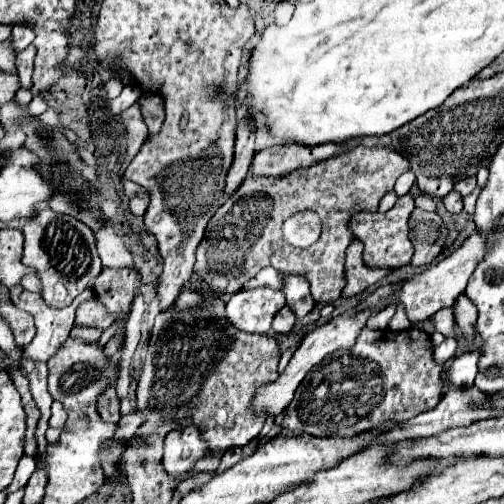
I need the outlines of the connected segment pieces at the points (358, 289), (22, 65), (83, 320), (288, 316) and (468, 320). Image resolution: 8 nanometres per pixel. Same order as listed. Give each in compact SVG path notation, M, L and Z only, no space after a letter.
M352 239L350 247L346 249L346 287L342 289L342 297L354 297L358 293L362 293L364 289L368 289L370 285L378 283L386 273L386 269L370 269L370 267L364 267L362 263L362 249L364 245L358 241L358 239Z
M30 45L24 51L16 55L16 67L18 67L18 77L20 77L20 87L30 89L32 87L32 65L36 57L36 47Z
M88 299L88 301L82 301L76 309L76 321L74 321L74 327L94 327L94 329L108 329L114 321L114 315L108 313L104 309L102 303L98 303L98 299Z
M284 307L284 309L280 309L280 311L276 313L276 317L272 319L272 331L276 331L276 333L286 333L286 331L290 331L290 329L294 327L294 323L296 323L294 313L292 313L288 307Z
M462 293L458 295L456 303L454 303L454 315L456 315L456 323L462 331L462 335L466 337L466 345L472 345L472 337L474 337L474 323L476 323L476 307L474 303L470 303L470 299Z

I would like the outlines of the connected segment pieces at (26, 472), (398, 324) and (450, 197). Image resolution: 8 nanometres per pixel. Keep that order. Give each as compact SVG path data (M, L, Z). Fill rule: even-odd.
M24 455L20 461L18 461L18 475L14 477L14 481L6 487L6 493L12 493L12 491L18 491L24 487L24 483L28 481L28 477L32 475L32 471L36 469L36 463L34 463L34 457L30 455Z
M398 307L398 309L396 309L396 315L392 317L392 321L390 321L388 327L390 327L392 331L406 331L408 327L412 327L410 319L406 319L406 311L404 311L404 307Z
M450 191L450 193L444 197L444 207L446 207L450 213L460 213L460 211L462 211L462 195L456 193L456 191Z

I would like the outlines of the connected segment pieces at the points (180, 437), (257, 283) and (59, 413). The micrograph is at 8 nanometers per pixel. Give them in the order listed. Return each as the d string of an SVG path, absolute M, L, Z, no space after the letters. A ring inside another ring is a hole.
M194 425L186 429L170 431L164 437L164 457L162 465L164 471L174 479L180 481L188 475L194 465L206 457L206 441L202 439L202 431Z
M274 267L262 269L254 279L250 279L244 287L278 287L282 289L282 273Z
M52 405L52 417L50 417L50 427L62 429L66 425L66 411L62 405Z

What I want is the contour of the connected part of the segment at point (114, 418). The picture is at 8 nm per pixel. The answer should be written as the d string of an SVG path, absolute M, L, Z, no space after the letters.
M113 385L99 396L97 409L104 422L117 424L120 420L119 397Z

